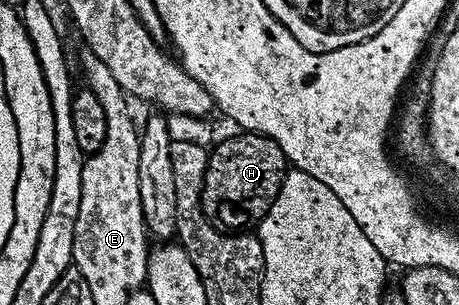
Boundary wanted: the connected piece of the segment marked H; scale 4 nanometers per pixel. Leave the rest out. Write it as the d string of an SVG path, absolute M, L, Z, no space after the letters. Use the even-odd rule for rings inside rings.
M235 133L213 146L200 190L200 204L207 219L228 233L244 233L259 228L274 205L290 170L282 149L270 137L255 133Z

